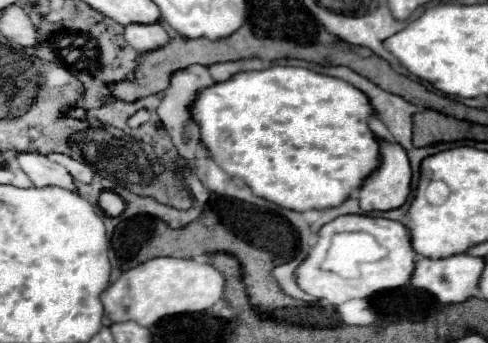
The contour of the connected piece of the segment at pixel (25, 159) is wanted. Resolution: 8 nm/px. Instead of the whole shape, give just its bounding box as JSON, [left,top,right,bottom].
[17,152,77,192]

